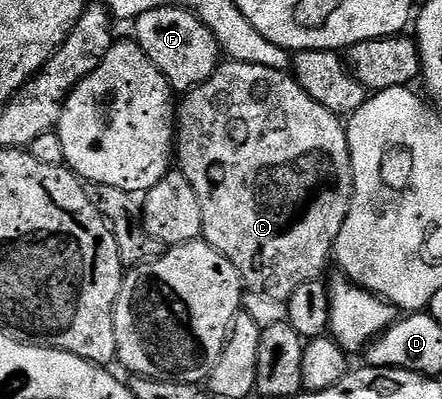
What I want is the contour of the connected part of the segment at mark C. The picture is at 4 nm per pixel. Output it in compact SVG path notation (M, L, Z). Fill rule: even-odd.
M227 60L220 63L208 80L192 88L178 101L177 168L187 179L189 186L193 186L193 194L197 194L197 202L201 202L202 239L213 245L222 256L229 258L229 262L233 262L237 274L243 279L243 287L246 291L253 294L269 294L269 298L286 301L297 286L322 277L323 263L332 259L335 239L337 234L341 234L341 226L349 214L353 187L351 155L344 121L329 110L325 110L321 102L309 98L309 94L296 82L294 75L273 70L269 66L257 66L253 62Z

